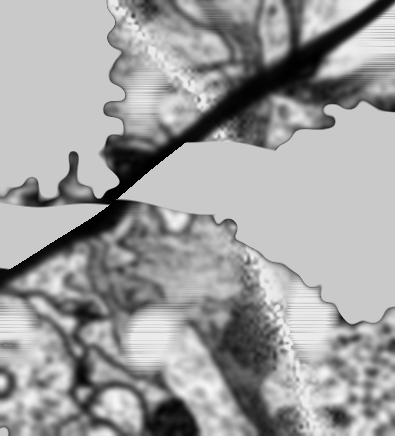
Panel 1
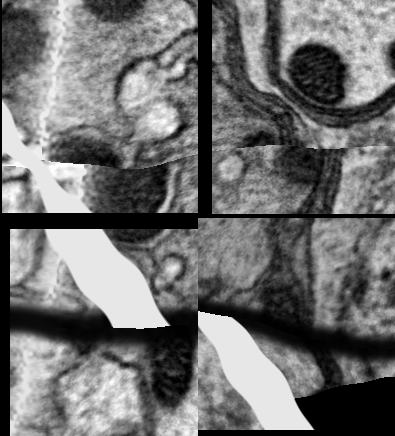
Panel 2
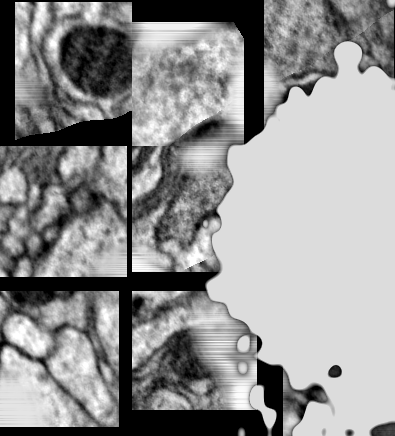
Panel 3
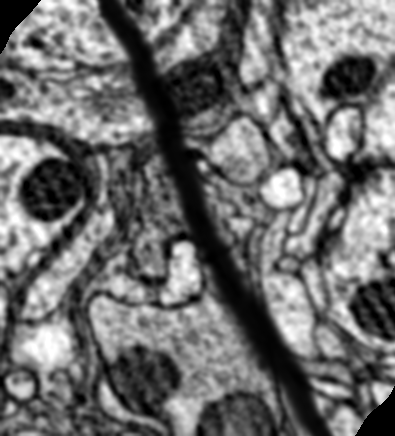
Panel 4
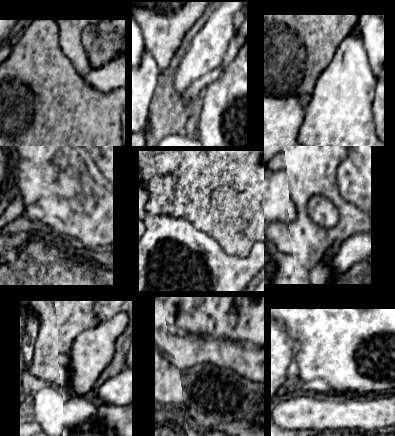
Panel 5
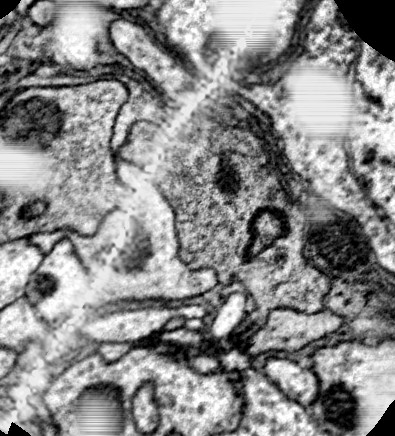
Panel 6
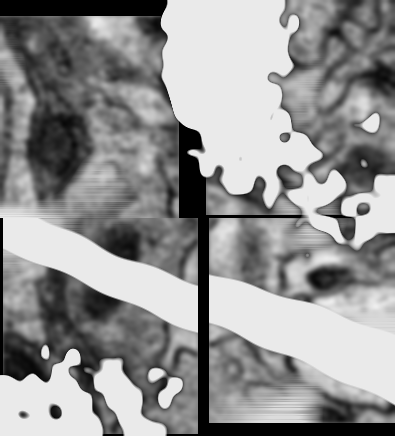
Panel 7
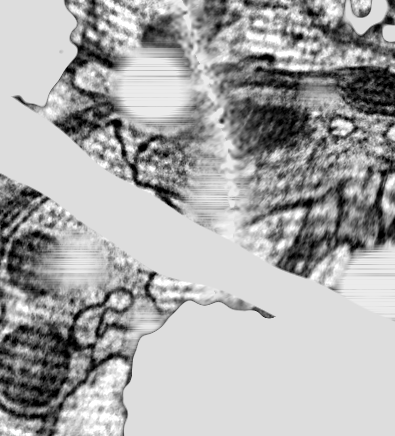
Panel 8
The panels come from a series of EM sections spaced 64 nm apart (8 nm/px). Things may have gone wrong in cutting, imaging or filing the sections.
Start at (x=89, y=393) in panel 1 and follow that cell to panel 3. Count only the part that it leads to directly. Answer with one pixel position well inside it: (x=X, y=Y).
(x=81, y=199)

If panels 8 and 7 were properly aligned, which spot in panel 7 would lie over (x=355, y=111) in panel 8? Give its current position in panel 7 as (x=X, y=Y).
(x=87, y=165)

